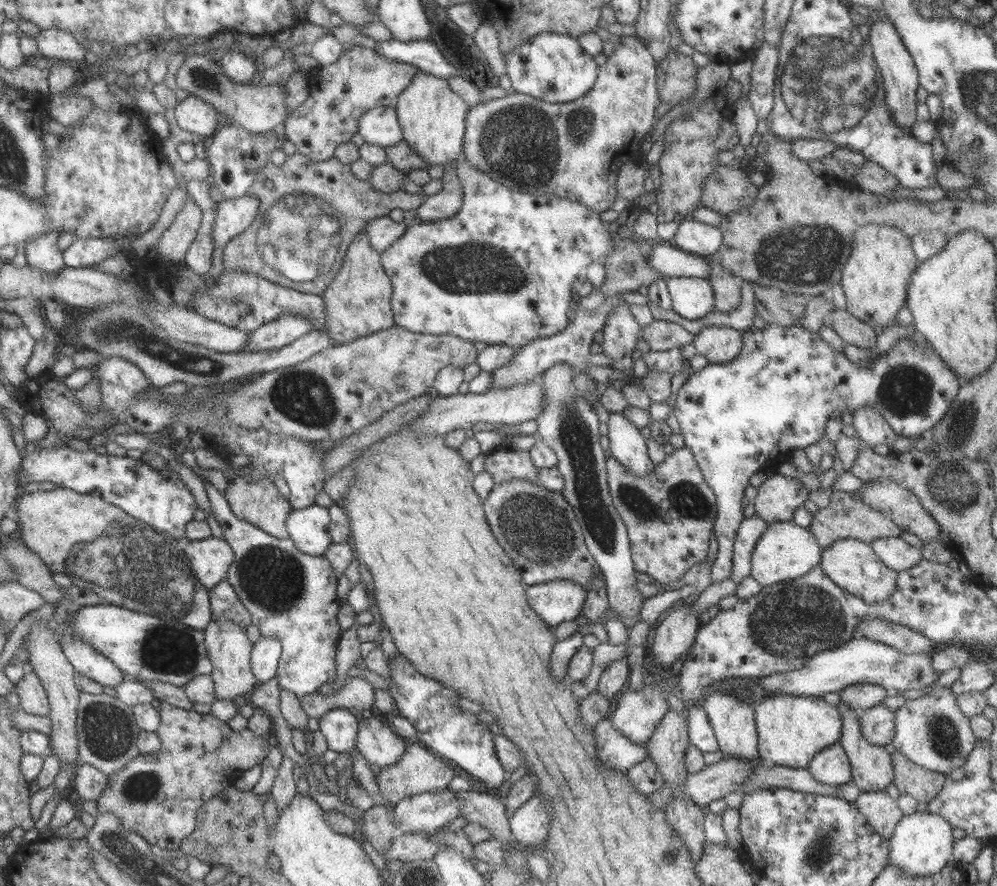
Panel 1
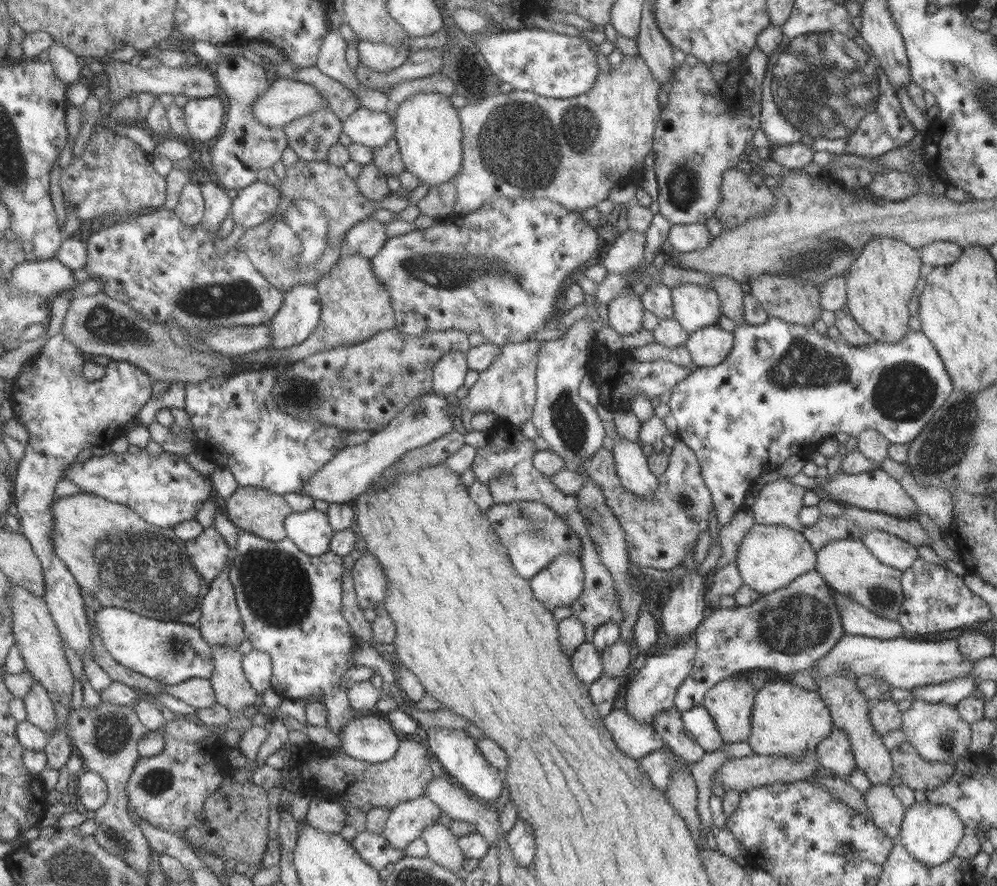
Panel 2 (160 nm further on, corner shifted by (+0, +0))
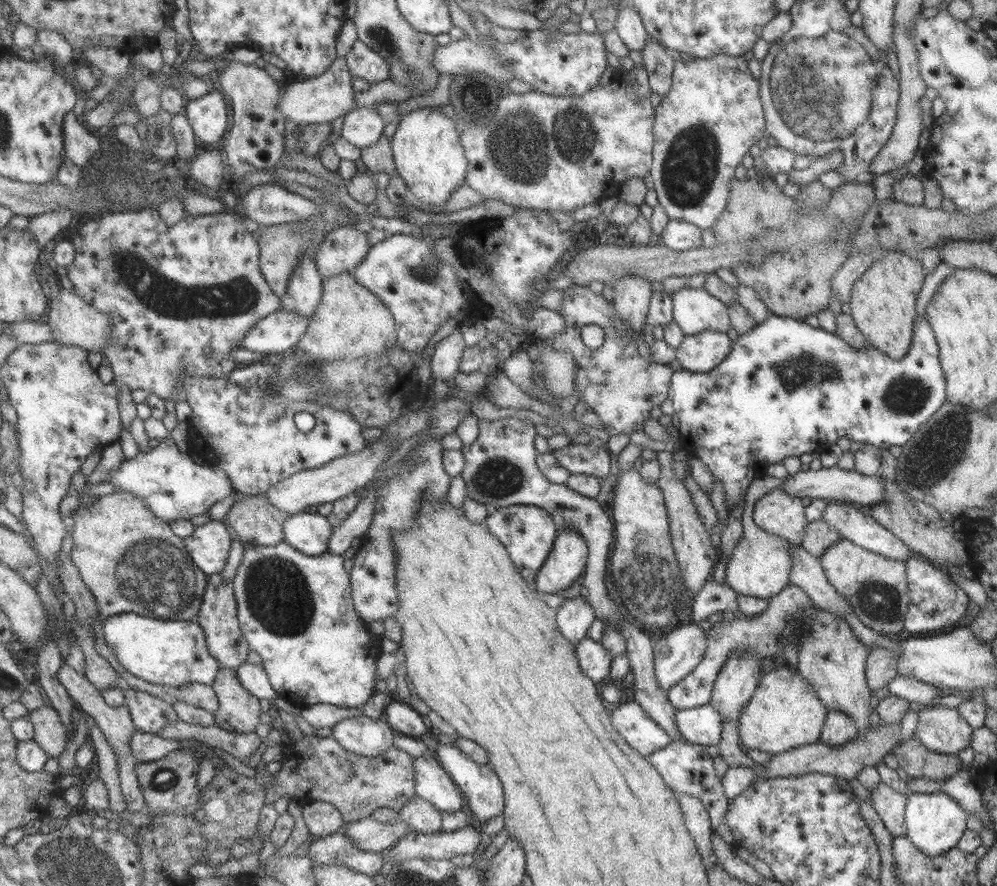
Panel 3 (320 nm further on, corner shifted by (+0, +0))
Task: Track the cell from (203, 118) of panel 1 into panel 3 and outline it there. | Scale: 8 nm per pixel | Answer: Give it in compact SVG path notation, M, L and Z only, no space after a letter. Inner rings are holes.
M211 89L183 106L183 113L200 142L220 145L227 130L227 106L223 101L224 97Z

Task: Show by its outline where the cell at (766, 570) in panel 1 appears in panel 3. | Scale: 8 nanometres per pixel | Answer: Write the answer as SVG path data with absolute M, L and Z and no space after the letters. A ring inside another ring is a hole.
M767 475L753 478L748 484L744 500L745 505L742 510L741 538L732 549L724 570L724 582L726 582L726 585L730 586L737 595L740 594L741 596L767 599L775 596L788 585L788 574L791 564L791 555L789 554L788 546L793 544L755 527L755 523L753 523L752 520L752 510L757 497L779 487L780 484L780 479Z

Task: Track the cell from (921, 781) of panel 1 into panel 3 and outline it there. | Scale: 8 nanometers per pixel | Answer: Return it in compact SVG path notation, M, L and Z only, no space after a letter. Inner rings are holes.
M914 736L895 745L891 754L908 778L927 778L927 780L943 782L962 769L962 763L957 755L925 750L923 744Z

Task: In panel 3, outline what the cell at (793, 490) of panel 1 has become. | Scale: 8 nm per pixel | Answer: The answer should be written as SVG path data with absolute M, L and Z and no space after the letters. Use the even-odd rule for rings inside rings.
M777 487L757 497L752 520L755 527L799 545L808 524L804 508L800 498L789 496Z

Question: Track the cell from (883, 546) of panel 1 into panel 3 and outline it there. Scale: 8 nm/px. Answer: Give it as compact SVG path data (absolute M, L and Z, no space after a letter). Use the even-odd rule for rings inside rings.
M828 501L822 518L827 523L827 527L836 530L836 533L841 539L852 542L855 546L860 546L869 552L880 554L885 558L902 561L906 561L909 558L909 551L911 550L898 538L895 538L888 530L885 530L883 526L875 522L866 509L858 505L843 501Z

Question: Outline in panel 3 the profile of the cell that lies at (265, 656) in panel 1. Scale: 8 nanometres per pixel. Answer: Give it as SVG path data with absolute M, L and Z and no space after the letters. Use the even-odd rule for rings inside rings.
M244 662L234 670L234 673L239 684L255 698L265 698L272 702L278 697L277 692L270 685L261 664Z

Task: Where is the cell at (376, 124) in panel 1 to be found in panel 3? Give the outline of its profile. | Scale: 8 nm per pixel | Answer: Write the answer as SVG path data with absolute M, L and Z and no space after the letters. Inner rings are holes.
M353 108L343 117L340 137L357 148L371 146L382 134L381 116L373 108Z

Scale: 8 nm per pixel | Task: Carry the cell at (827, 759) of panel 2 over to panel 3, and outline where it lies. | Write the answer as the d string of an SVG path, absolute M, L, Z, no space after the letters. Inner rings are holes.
M828 709L818 741L825 746L843 746L845 742L855 740L857 730L853 719L843 714L842 710Z

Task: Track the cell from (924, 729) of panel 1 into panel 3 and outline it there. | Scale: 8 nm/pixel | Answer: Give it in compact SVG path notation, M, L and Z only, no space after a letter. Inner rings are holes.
M931 705L919 710L917 718L914 737L923 744L925 750L931 750L931 752L939 754L957 755L960 750L969 747L972 738L972 729L961 718L957 709L942 705Z

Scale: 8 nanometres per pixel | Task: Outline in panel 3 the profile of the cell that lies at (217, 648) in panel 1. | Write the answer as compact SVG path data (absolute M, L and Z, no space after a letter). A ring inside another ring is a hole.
M220 668L211 688L218 700L215 722L223 731L247 734L260 724L259 699L249 694L236 679L234 670Z

